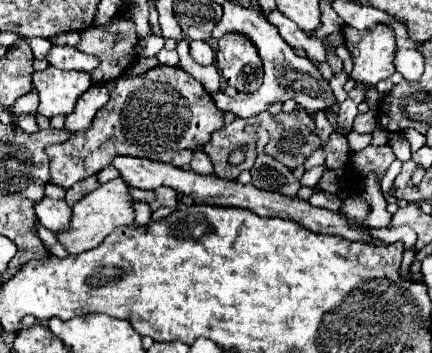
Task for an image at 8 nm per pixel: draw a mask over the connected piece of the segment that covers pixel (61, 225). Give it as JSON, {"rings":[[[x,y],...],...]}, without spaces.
{"rings":[[[44,197],[44,201],[36,203],[36,217],[52,233],[62,233],[70,225],[72,209],[64,201],[54,201]]]}

